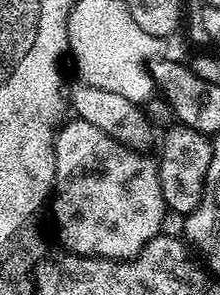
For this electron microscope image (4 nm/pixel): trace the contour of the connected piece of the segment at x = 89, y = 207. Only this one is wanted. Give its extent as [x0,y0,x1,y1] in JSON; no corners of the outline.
[48,120,168,260]

